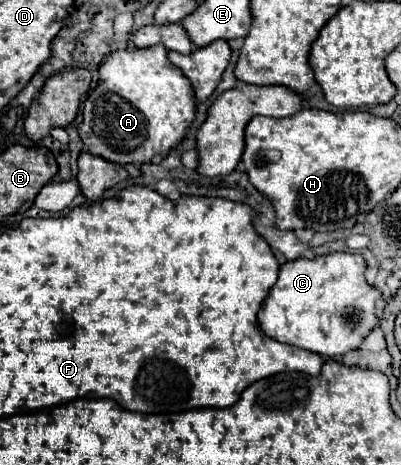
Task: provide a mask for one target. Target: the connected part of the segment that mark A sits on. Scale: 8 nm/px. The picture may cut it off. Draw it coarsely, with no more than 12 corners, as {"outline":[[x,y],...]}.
{"outline":[[162,45],[114,51],[78,127],[114,163],[168,155],[190,81]]}

